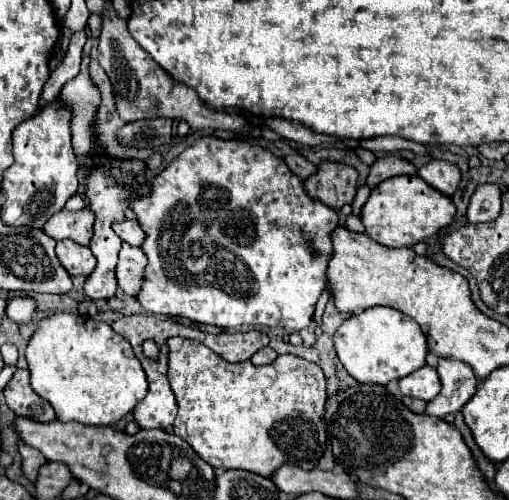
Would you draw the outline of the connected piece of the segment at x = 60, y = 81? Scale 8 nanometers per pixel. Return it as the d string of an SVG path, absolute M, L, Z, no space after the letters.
M78 31L78 33L72 33L70 37L70 45L68 45L68 53L62 61L62 65L50 73L50 79L48 83L44 85L44 91L42 91L42 101L40 101L40 107L48 105L62 89L62 85L66 85L66 81L74 79L80 71L80 59L82 59L82 47L86 43L86 33L84 31Z

